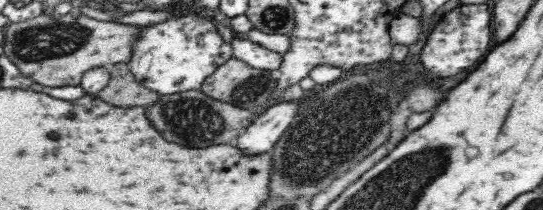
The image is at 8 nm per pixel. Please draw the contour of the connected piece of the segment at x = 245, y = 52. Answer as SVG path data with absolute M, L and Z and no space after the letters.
M234 36L230 46L233 58L240 59L255 69L277 71L281 65L282 54L266 49L252 39Z

